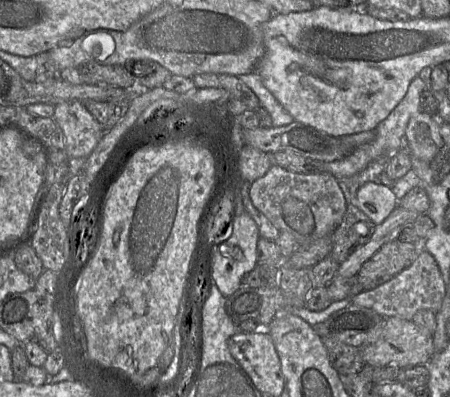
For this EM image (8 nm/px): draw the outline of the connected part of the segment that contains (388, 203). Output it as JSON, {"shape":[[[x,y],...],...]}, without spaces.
{"shape":[[[374,182],[356,191],[357,207],[375,224],[381,224],[396,208],[398,199],[391,188]]]}

